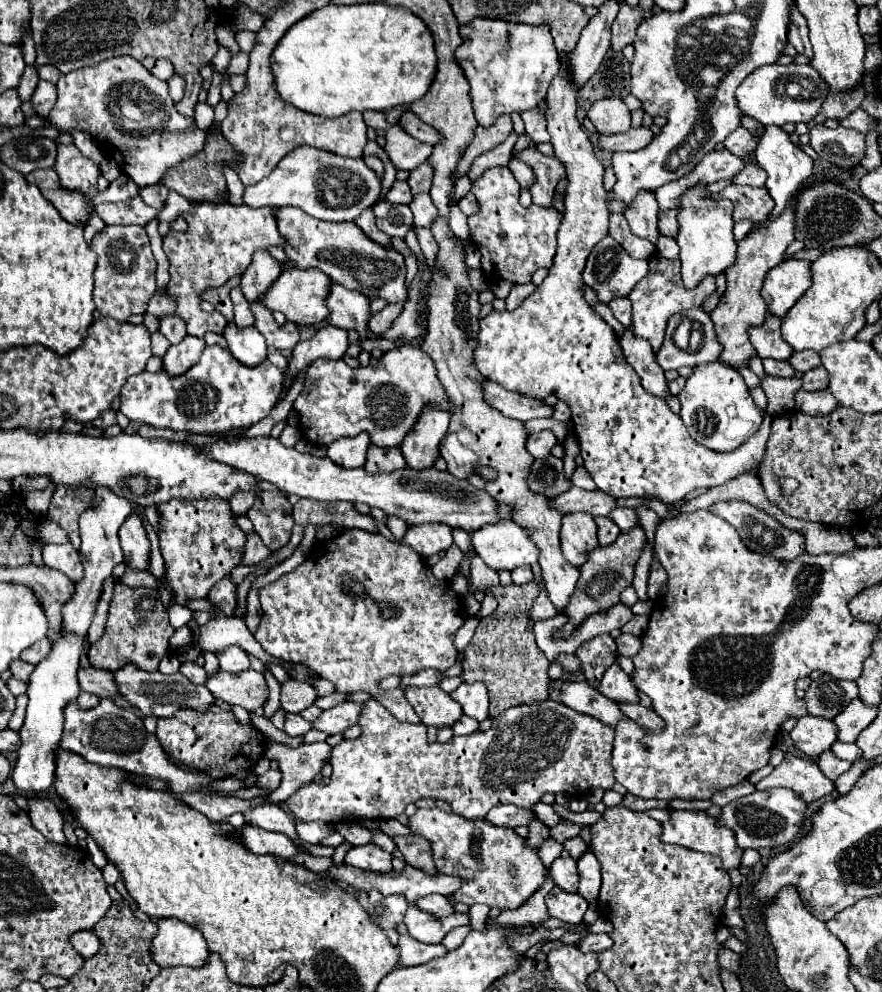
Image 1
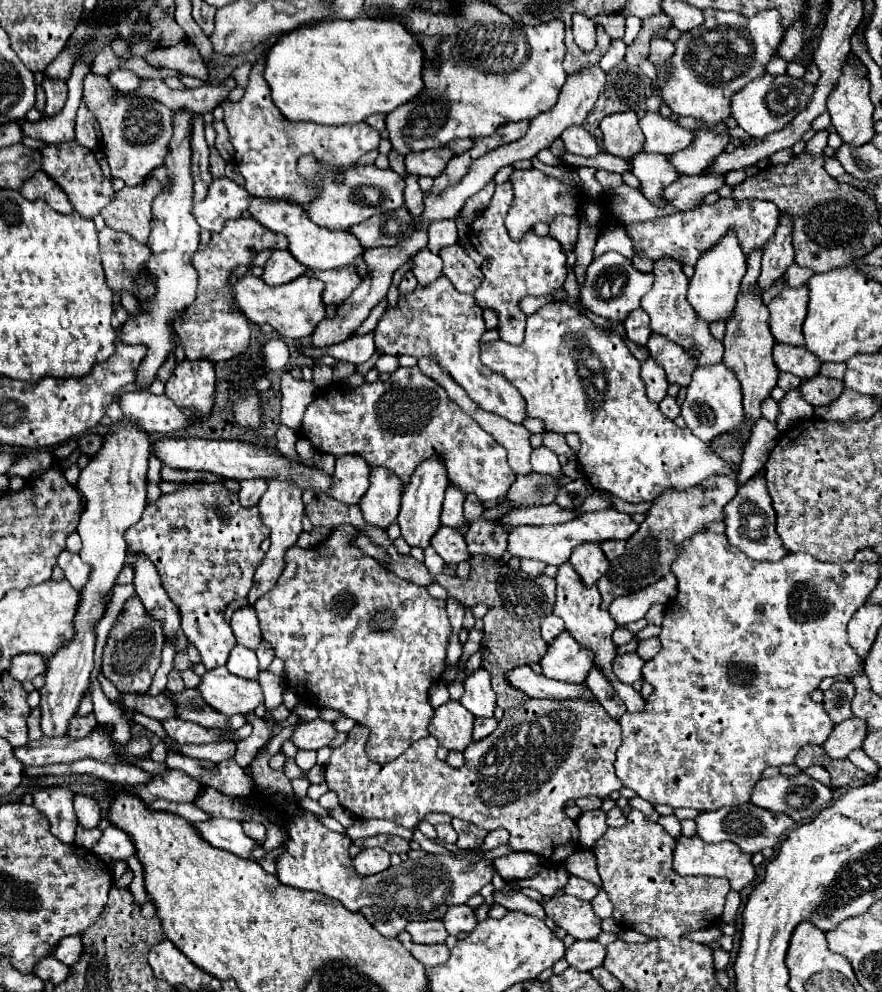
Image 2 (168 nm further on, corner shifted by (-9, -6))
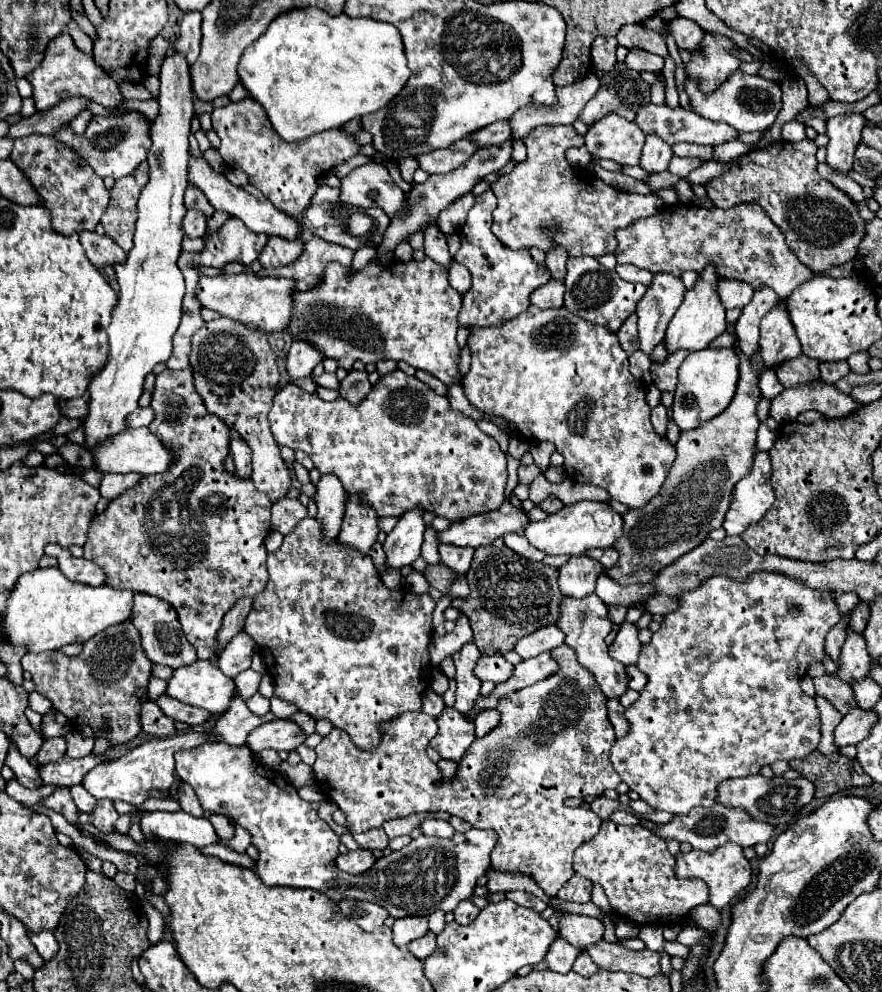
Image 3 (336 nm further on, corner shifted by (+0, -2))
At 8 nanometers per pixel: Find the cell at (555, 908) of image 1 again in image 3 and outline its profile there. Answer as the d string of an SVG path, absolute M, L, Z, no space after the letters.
M560 914L560 936L580 950L598 944L604 934L604 924L590 916Z

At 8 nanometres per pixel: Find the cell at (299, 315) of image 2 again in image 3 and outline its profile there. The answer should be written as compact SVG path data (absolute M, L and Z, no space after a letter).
M252 272L220 274L214 278L200 276L196 286L196 298L204 308L218 312L220 316L234 318L246 326L260 328L264 332L280 332L286 328L292 312L294 280L286 278L258 278Z

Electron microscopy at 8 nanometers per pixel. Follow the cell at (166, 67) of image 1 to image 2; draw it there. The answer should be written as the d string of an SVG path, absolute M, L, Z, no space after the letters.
M115 70L109 74L109 80L115 84L115 88L125 90L125 92L137 90L143 82L143 78L139 78L135 72L129 72L129 70Z

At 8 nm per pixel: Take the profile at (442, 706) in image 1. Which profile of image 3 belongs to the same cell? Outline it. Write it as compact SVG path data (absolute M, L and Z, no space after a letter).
M444 708L438 716L438 734L432 738L430 746L444 758L452 762L460 762L470 744L476 740L474 724L466 720L464 714L456 712L454 708Z

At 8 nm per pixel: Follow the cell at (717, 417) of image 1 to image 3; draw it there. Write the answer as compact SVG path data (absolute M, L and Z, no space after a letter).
M706 348L688 354L678 372L678 388L672 406L672 418L682 432L694 430L702 422L718 416L732 402L738 384L738 364L740 358L734 348Z

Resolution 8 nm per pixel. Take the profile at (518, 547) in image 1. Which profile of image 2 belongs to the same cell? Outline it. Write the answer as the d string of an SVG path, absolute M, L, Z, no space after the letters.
M599 510L599 512L587 512L579 520L569 520L567 524L557 524L557 526L517 526L509 534L509 544L507 552L511 556L517 556L519 560L531 558L531 560L541 560L545 564L561 566L563 562L569 560L571 550L581 544L581 542L603 542L603 540L627 540L631 534L639 528L639 524L623 512L617 510Z

